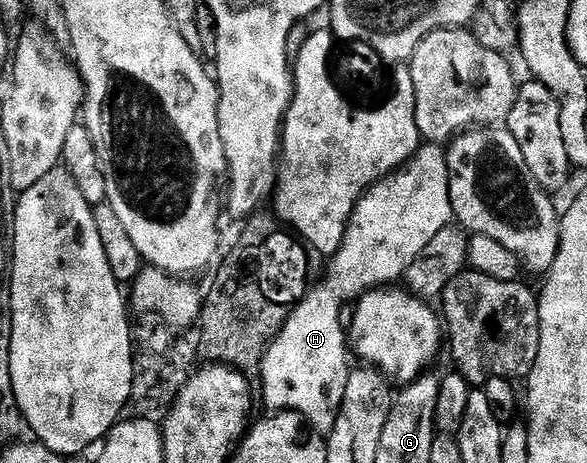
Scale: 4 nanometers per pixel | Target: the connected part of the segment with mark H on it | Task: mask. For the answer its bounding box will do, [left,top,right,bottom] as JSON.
[259,142,453,434]

